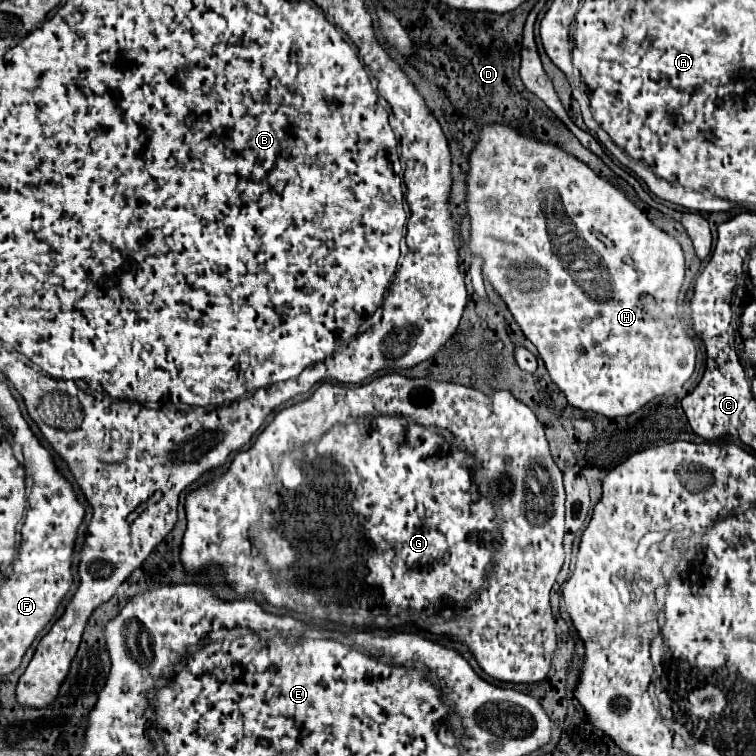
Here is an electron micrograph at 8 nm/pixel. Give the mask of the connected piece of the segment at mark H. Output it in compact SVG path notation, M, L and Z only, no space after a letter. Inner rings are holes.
M496 122L482 126L480 140L470 152L468 164L470 170L466 176L466 208L470 218L470 254L482 258L482 274L506 302L524 336L538 348L538 354L544 360L552 382L566 396L568 404L578 406L586 412L602 414L606 418L630 416L656 396L662 396L668 390L682 386L692 376L696 362L696 346L692 336L680 326L680 318L676 312L686 272L684 252L676 238L654 226L646 218L646 214L626 198L622 190L594 174L594 170L590 170L584 162L580 162L560 146L554 146L552 142L540 142L534 136L522 136L512 126Z

